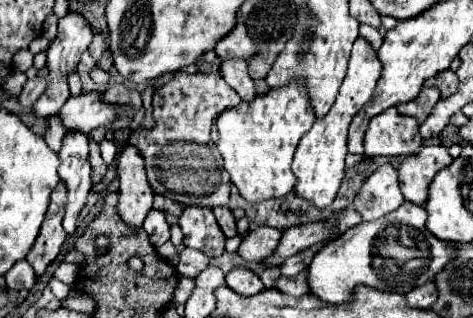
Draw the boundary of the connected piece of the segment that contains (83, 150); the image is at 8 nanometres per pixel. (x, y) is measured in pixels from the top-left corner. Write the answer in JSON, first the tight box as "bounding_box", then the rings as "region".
{"bounding_box":[59,131,91,235],"region":[[[69,131],[59,149],[59,177],[69,187],[69,203],[63,217],[63,229],[72,235],[79,211],[87,203],[91,191],[91,165],[89,165],[89,137],[83,131]]]}

